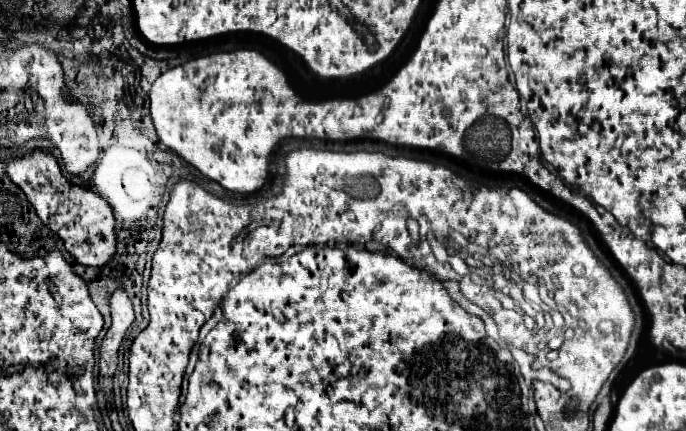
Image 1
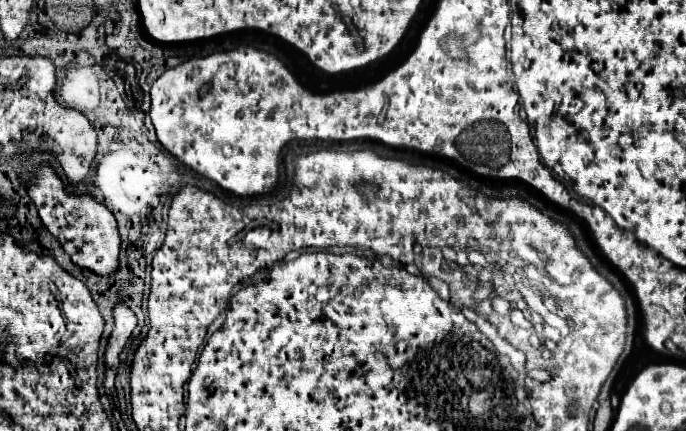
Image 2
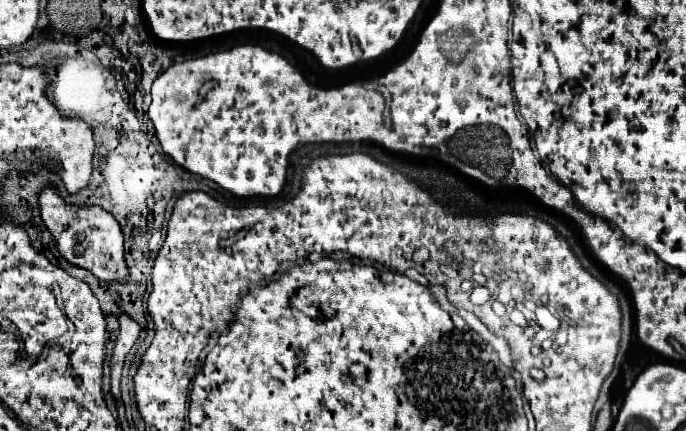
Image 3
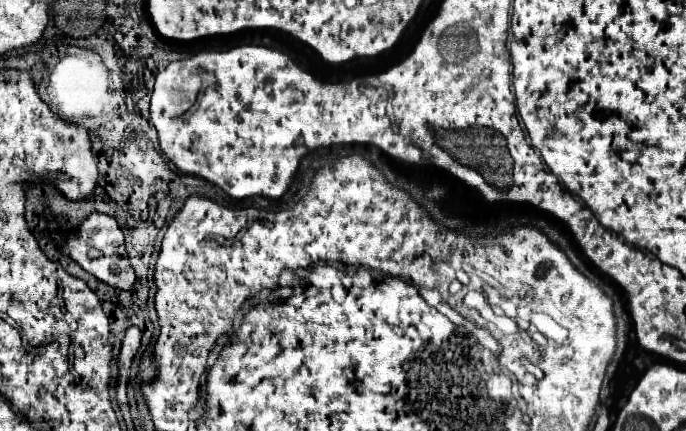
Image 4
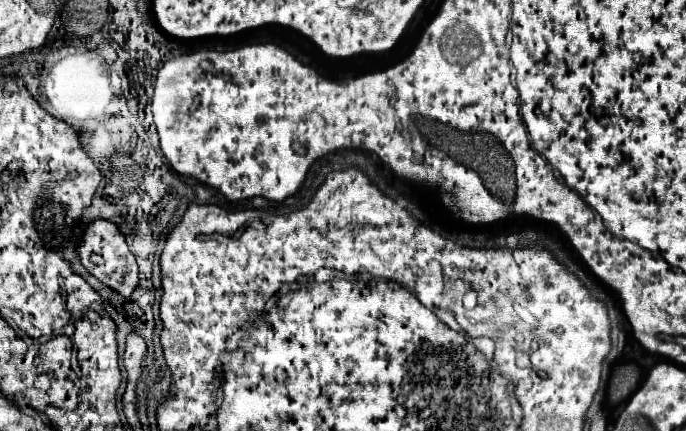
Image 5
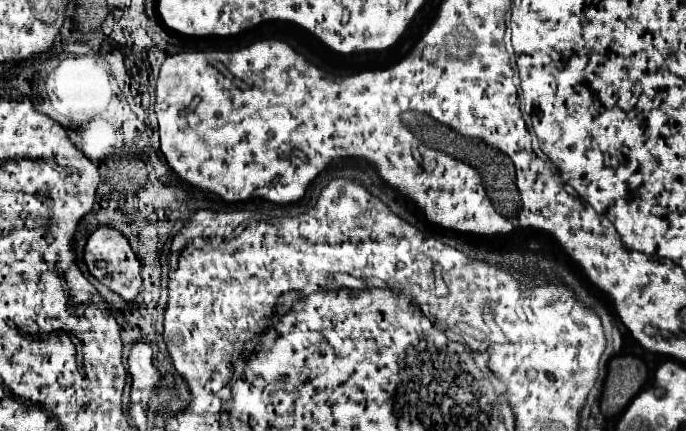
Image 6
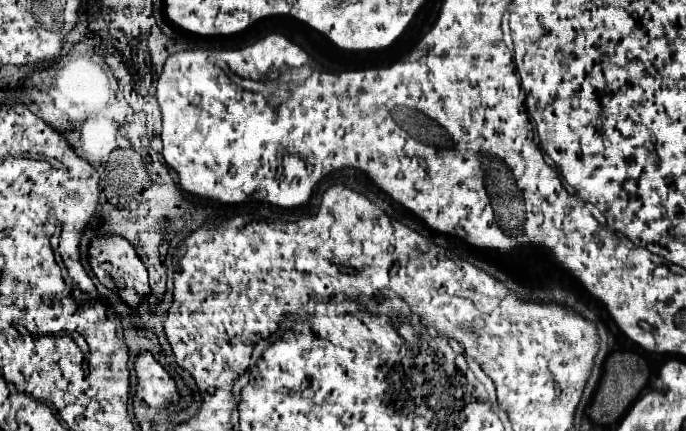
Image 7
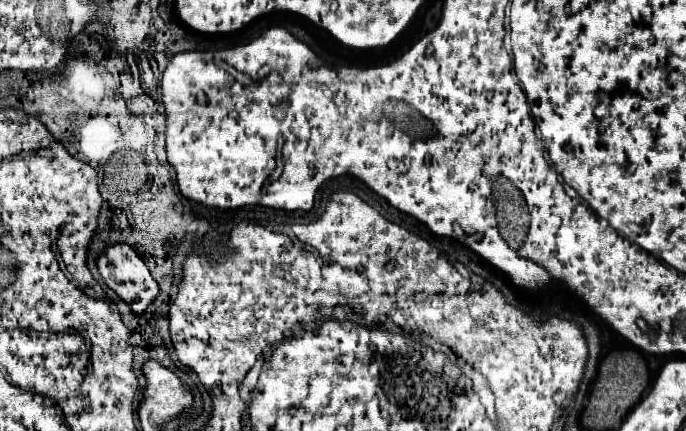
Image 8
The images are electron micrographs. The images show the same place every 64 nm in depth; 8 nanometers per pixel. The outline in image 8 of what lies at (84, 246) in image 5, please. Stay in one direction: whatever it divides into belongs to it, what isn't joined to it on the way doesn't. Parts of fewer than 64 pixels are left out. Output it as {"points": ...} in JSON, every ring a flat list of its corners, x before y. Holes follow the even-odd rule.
{"points":[[110,244,102,250,102,254,96,258,96,268,100,272,100,276,104,278,106,286,112,288,130,308,134,314,142,314,146,310,146,306,158,296,158,284,156,280,150,276,150,270,146,268,144,260,140,258,140,254,128,246,128,244]]}

